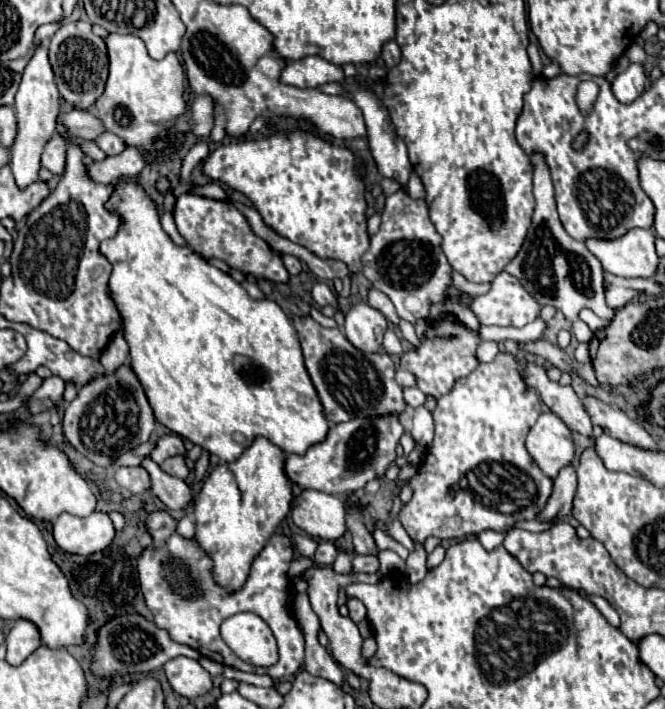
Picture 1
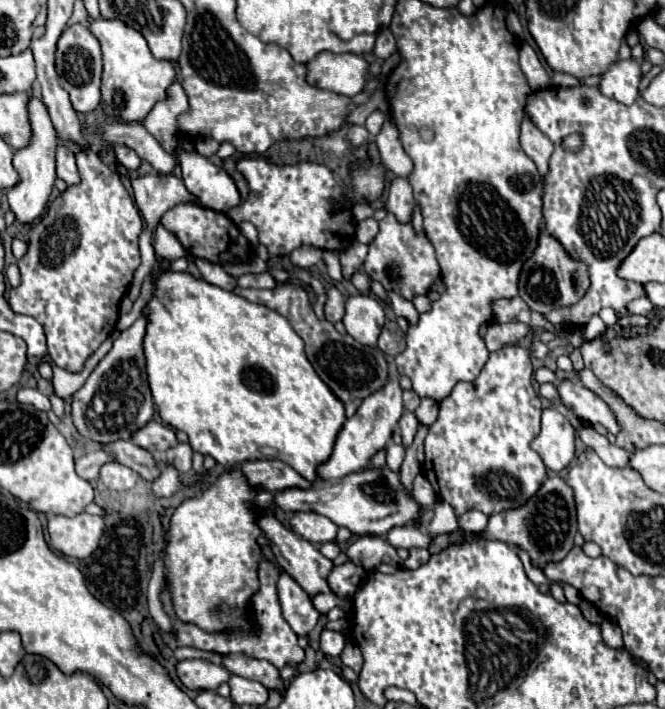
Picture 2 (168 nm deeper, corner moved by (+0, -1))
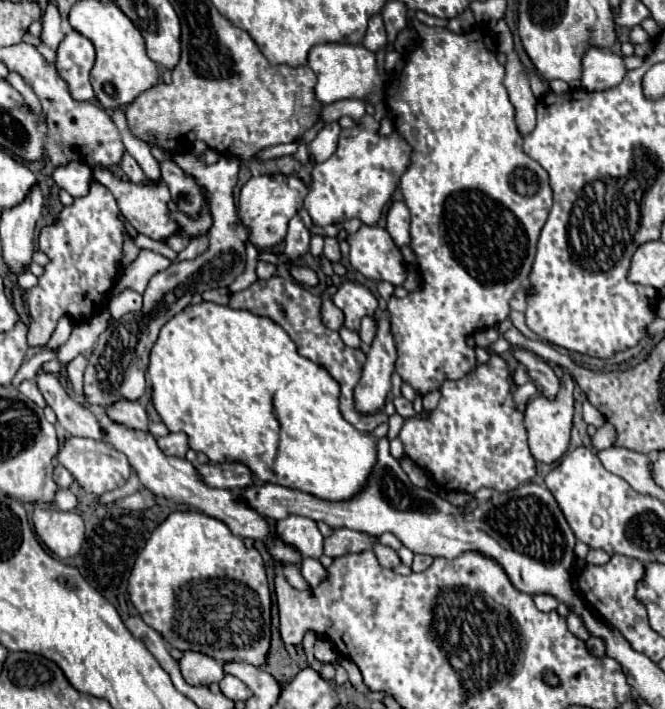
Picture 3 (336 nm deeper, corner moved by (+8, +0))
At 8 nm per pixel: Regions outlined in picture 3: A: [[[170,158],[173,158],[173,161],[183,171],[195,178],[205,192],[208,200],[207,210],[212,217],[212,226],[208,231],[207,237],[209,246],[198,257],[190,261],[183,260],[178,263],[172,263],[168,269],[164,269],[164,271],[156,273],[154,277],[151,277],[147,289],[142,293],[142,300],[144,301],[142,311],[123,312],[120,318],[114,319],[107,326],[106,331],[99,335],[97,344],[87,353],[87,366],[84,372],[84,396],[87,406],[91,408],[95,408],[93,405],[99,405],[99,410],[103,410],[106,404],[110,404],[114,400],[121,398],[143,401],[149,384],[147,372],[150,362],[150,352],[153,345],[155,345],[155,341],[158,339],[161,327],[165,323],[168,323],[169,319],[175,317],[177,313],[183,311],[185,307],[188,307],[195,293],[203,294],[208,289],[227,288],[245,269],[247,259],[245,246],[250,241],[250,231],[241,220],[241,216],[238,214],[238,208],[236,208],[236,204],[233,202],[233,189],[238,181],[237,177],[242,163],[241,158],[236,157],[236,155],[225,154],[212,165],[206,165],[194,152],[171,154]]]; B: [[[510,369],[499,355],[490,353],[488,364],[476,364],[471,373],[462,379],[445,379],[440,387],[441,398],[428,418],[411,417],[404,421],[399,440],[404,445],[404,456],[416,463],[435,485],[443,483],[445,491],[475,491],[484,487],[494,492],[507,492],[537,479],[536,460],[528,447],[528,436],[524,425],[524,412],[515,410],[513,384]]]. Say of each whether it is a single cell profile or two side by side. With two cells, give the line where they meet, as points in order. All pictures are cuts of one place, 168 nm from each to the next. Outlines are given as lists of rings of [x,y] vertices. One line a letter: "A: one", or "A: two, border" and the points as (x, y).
A: one
B: one

